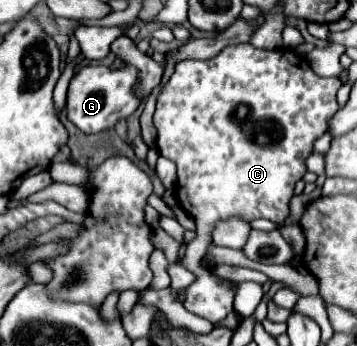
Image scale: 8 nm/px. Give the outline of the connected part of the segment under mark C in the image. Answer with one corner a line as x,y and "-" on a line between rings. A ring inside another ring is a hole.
236,45
208,61
184,61
176,65
174,73
158,93
154,125
158,129
156,147
160,155
172,159
178,167
178,201
196,221
196,239
186,245
184,253
184,257
188,257
184,267
196,275
196,281
184,289
184,307
190,313
200,315
210,323
218,323
232,311
236,285
232,289
226,287
218,277
200,269
196,261
212,243
212,231
218,221
240,217
246,223
254,219
270,219
280,225
290,217
290,199
294,197
296,183
306,173
306,159
314,151
314,141
328,131
328,121
338,111
338,89
340,81
336,77
316,75
306,57
292,49
266,51
252,45

